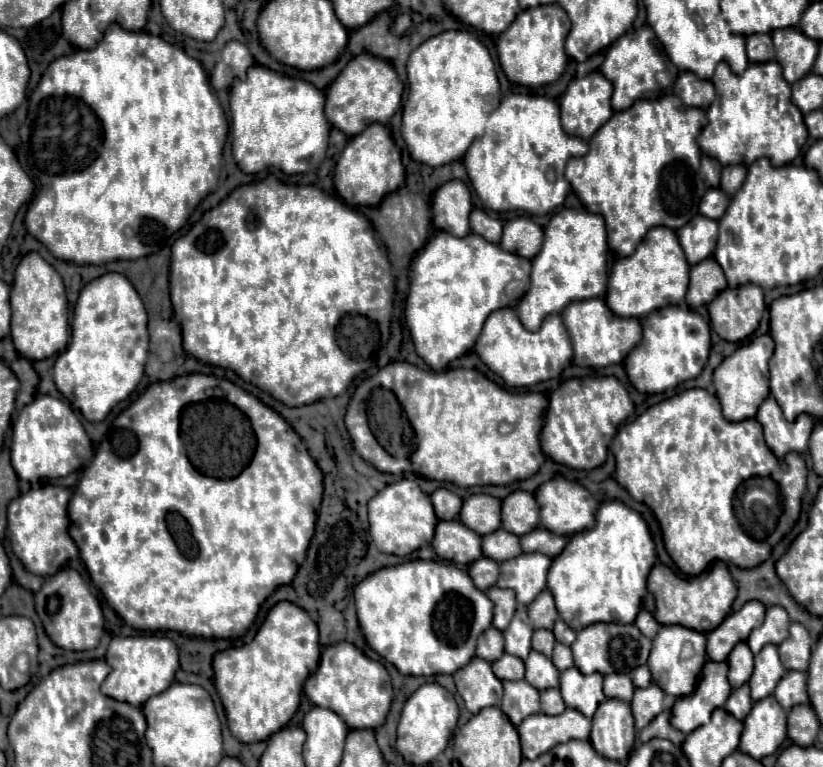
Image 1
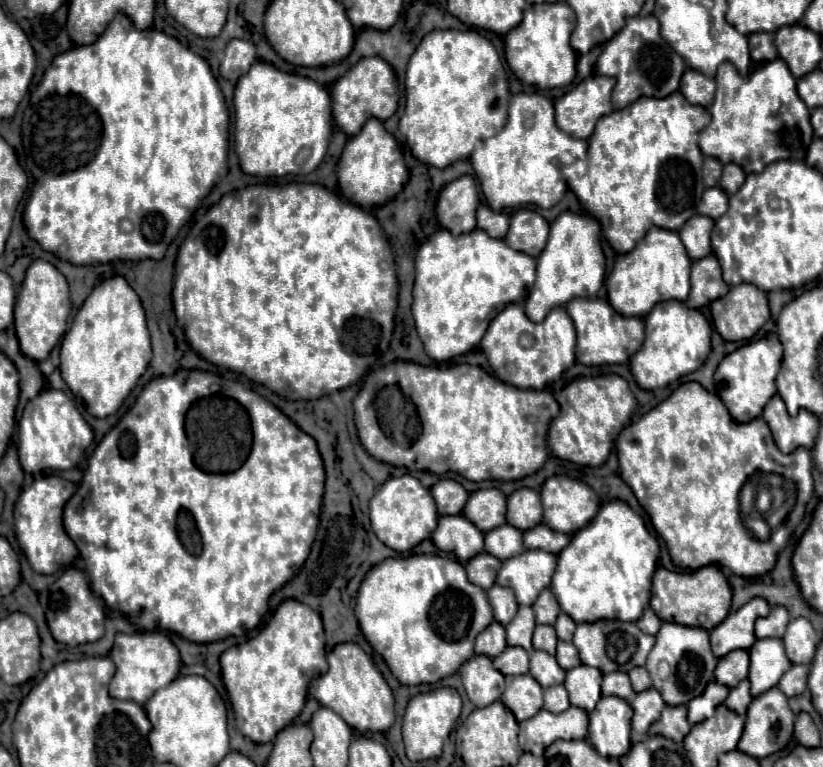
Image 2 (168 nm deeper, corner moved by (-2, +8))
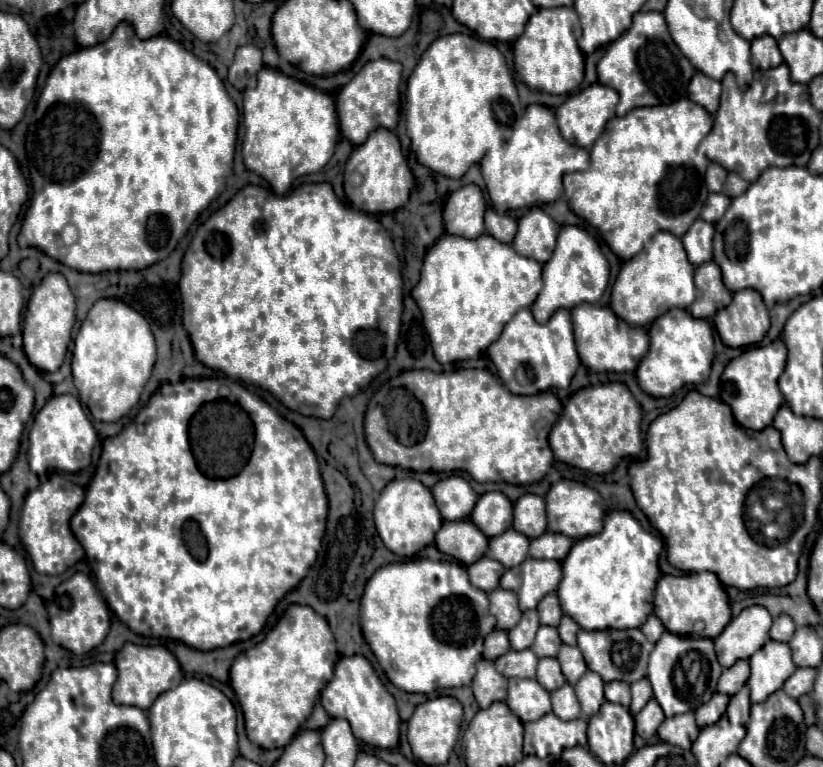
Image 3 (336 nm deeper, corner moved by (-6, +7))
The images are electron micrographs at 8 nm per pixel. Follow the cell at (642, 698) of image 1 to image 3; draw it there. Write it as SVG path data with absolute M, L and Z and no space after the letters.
M656 699L648 701L648 705L638 713L634 715L634 721L636 721L636 733L642 737L642 739L650 739L656 729L660 727L660 723L664 721L664 711L660 709L660 705L656 703Z

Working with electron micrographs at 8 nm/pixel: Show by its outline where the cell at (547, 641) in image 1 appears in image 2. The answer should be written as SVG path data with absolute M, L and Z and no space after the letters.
M536 626L536 632L534 632L534 638L532 638L532 644L536 650L544 650L548 654L554 654L556 652L556 632L552 626Z

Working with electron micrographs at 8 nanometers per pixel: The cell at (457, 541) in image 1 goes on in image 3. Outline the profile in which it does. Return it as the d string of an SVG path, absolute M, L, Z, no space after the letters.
M446 521L436 533L436 547L464 565L478 561L488 549L488 537L472 521Z

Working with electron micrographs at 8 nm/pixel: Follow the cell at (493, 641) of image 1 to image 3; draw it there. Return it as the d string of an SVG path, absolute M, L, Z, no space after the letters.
M494 629L486 639L484 639L484 659L494 661L496 657L504 655L510 651L510 643L508 643L508 633Z

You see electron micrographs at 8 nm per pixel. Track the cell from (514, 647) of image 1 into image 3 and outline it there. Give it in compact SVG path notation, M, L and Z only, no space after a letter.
M534 609L532 611L524 611L524 617L522 617L520 625L516 625L516 629L510 629L508 631L510 647L516 649L516 651L528 649L534 643L534 637L536 637L538 627L540 627L538 613Z

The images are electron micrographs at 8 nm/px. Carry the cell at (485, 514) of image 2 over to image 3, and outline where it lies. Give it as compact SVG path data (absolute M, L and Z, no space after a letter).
M500 491L484 493L478 499L470 519L486 537L496 537L504 533L504 529L512 527L512 503Z

